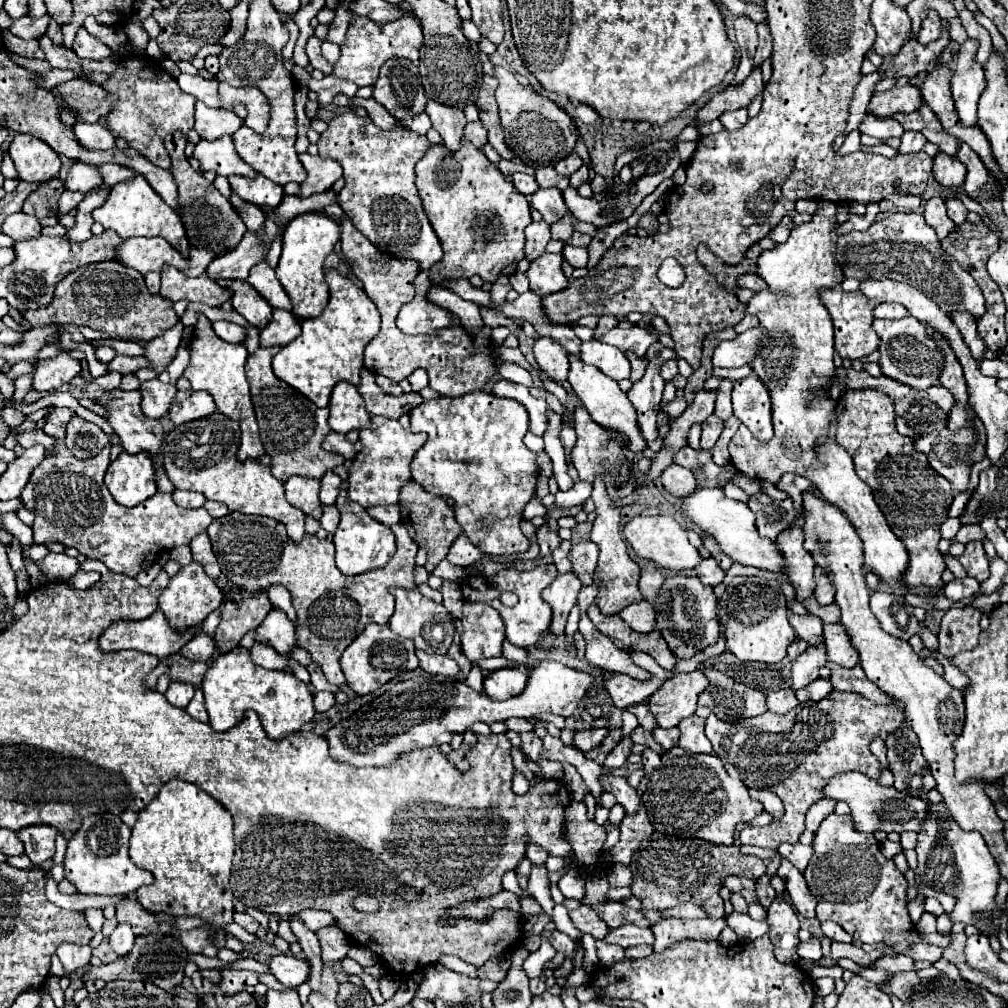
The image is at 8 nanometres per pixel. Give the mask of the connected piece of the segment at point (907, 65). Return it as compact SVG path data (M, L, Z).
M942 28L942 38L922 46L916 40L908 40L898 54L884 58L884 62L876 68L878 74L882 74L884 78L912 78L918 76L920 72L926 70L928 62L932 62L936 56L940 56L942 48L950 42L948 32Z

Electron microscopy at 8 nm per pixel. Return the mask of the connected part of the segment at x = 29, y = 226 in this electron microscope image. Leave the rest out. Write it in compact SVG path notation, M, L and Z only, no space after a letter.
M24 212L10 214L4 220L4 226L2 226L2 232L16 242L36 238L36 236L40 236L40 230L42 230L42 226L38 224L38 218L30 216L30 214L24 214Z

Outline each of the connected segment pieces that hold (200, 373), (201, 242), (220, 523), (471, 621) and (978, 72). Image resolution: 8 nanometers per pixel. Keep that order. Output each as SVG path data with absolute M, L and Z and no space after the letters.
M198 314L198 324L194 328L194 336L190 340L188 352L190 352L190 364L184 370L184 376L188 378L192 390L210 392L218 406L218 412L222 412L224 416L228 416L240 424L242 444L238 450L238 460L244 462L250 458L252 460L262 458L266 454L266 450L264 450L264 444L258 434L254 406L250 400L250 388L248 388L248 382L244 376L244 364L246 364L246 356L248 356L248 350L244 348L244 344L230 344L230 342L220 340L216 336L216 332L212 330L212 322L204 314Z
M172 132L166 136L166 150L172 158L172 168L170 172L174 174L174 180L178 184L178 196L180 196L180 218L184 222L188 240L192 246L206 246L210 250L214 250L216 254L224 254L228 250L232 250L244 236L246 226L240 220L240 216L236 216L232 204L214 188L212 182L208 182L200 172L196 172L186 156L184 156L184 148L188 144L188 136L182 132Z
M230 512L228 516L214 520L208 526L208 536L214 546L214 554L222 568L222 574L246 590L268 588L272 584L284 584L292 594L292 606L296 608L296 646L310 652L312 660L322 666L330 684L346 690L346 678L340 668L342 652L364 630L366 624L388 624L394 612L394 596L388 592L394 586L414 588L414 558L416 542L408 536L402 524L390 526L396 536L396 554L380 570L370 570L358 576L344 576L334 562L334 544L316 536L304 536L300 544L294 544L286 536L286 528L264 516L248 516Z
M464 602L462 650L468 660L494 658L502 654L504 622L500 614L482 602Z
M968 38L958 50L958 66L952 76L952 96L964 126L976 124L976 106L978 98L986 88L984 68L976 64L976 40Z

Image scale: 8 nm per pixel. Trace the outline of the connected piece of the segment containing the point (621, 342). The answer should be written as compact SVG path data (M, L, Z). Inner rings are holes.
M616 326L604 336L604 342L618 346L620 350L632 350L636 354L638 352L644 354L650 344L658 342L658 338L660 338L660 334L654 332L654 330L646 330L646 328L640 328L640 326L632 326L628 330L622 330L622 328Z

